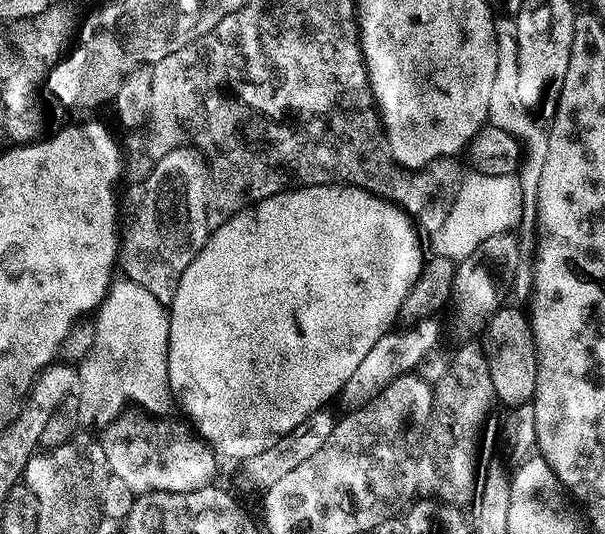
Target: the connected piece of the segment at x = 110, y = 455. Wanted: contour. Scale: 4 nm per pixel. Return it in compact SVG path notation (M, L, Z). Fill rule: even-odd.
M132 411L110 421L100 436L107 471L122 478L132 492L193 492L209 487L217 479L217 453L187 423Z

